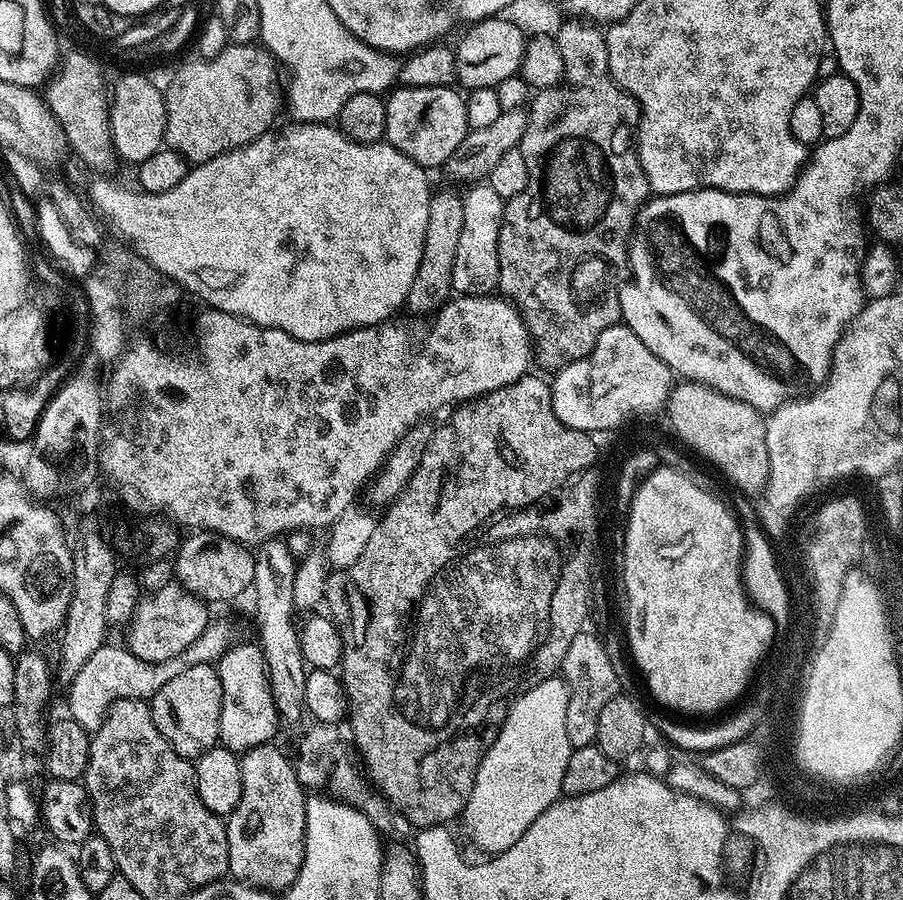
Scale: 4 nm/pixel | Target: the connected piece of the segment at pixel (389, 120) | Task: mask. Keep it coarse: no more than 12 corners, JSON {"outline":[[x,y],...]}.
{"outline":[[397,87],[387,143],[425,170],[470,131],[455,87]]}

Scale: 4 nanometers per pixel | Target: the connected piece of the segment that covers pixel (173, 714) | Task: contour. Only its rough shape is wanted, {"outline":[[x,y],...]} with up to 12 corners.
{"outline":[[190,665],[150,699],[180,756],[217,747],[222,682]]}

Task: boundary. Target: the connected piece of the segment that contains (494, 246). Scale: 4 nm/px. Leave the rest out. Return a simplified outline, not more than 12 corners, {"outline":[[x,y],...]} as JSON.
{"outline":[[486,182],[463,193],[452,291],[486,296],[500,282],[506,201]]}

